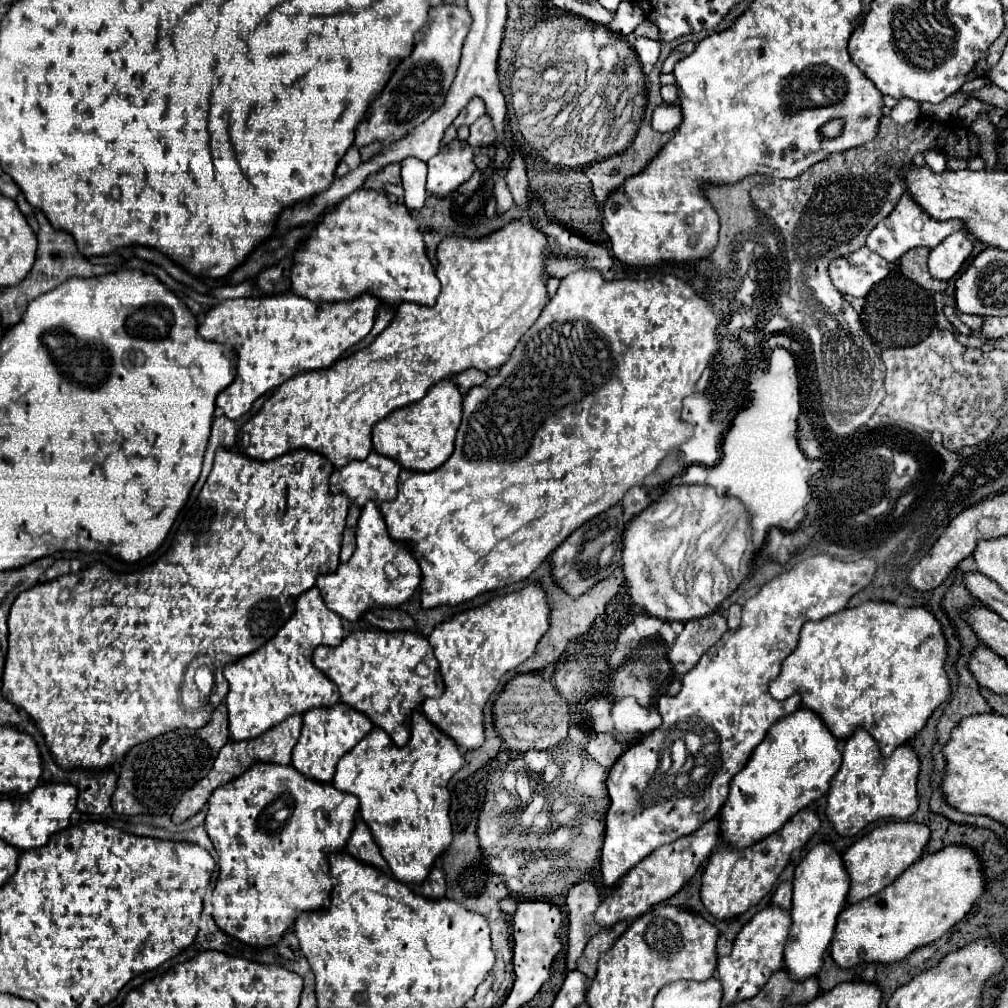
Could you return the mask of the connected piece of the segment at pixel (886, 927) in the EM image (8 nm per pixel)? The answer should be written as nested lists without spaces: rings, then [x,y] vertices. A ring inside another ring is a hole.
[[[950,846],[936,854],[922,856],[896,882],[858,904],[848,904],[836,922],[830,954],[840,968],[880,962],[894,964],[912,950],[944,936],[960,922],[984,894],[984,874],[980,860],[966,846]]]

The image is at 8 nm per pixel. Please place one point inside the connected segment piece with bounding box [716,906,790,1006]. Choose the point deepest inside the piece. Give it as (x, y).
(758, 949)

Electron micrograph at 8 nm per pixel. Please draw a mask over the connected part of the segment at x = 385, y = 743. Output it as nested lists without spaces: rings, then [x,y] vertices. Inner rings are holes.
[[[414,712],[414,714],[412,714],[412,732],[410,732],[410,740],[408,740],[406,746],[402,746],[402,748],[394,746],[392,740],[388,738],[388,734],[386,734],[384,730],[374,728],[364,740],[360,740],[348,754],[344,754],[344,756],[340,758],[340,762],[338,762],[338,766],[336,766],[336,776],[334,776],[332,784],[334,784],[334,788],[340,788],[340,790],[344,790],[344,792],[348,792],[348,794],[354,794],[354,796],[360,800],[360,818],[368,824],[368,828],[370,828],[370,832],[372,832],[372,836],[374,836],[376,844],[380,846],[380,852],[382,852],[384,860],[388,862],[394,878],[400,880],[402,884],[420,884],[420,880],[424,880],[424,876],[428,876],[428,868],[434,866],[434,860],[450,846],[450,842],[452,842],[452,826],[450,826],[450,818],[448,818],[448,808],[450,808],[448,780],[450,780],[462,766],[464,766],[464,756],[460,754],[458,746],[452,744],[452,740],[450,740],[448,736],[444,736],[438,728],[432,728],[432,724],[430,724],[420,712]]]

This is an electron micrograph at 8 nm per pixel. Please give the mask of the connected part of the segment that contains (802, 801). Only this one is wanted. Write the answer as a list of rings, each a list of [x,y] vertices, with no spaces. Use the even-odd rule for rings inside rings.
[[[798,708],[796,714],[778,720],[756,746],[748,764],[732,778],[728,800],[718,814],[722,844],[742,850],[778,832],[796,812],[828,792],[840,764],[842,744],[814,712]]]

